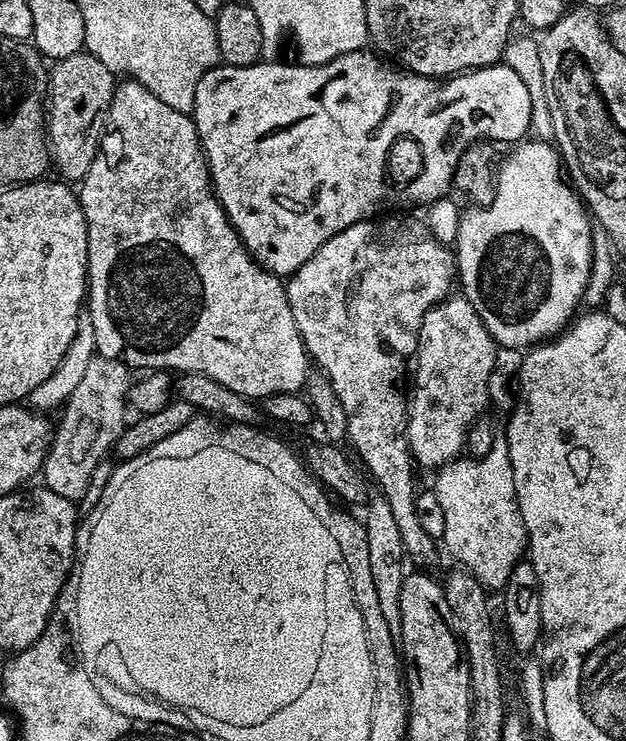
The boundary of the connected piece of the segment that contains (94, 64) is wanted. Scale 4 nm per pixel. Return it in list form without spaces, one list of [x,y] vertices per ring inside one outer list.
[[[87,50],[70,54],[51,65],[46,80],[46,131],[50,160],[60,171],[61,181],[79,182],[90,170],[90,162],[94,162],[100,151],[100,137],[117,83],[111,70]]]

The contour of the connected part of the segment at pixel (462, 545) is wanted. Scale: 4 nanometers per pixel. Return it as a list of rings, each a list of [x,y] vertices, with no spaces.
[[[495,437],[491,449],[482,458],[462,456],[446,464],[437,471],[436,484],[432,490],[437,496],[444,513],[443,545],[452,550],[457,565],[471,573],[489,591],[503,589],[510,572],[523,557],[527,549],[528,532],[522,522],[521,508],[518,506],[514,486],[513,464],[510,462],[508,441],[505,437]]]

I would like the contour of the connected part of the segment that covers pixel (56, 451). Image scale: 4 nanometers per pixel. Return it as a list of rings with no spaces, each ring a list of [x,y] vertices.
[[[99,354],[93,356],[90,366],[86,366],[82,382],[78,382],[74,394],[70,394],[67,404],[59,413],[60,424],[58,420],[52,434],[52,444],[44,456],[43,487],[73,502],[80,502],[87,494],[96,467],[103,462],[107,452],[109,455],[115,449],[116,439],[126,426],[124,415],[130,412],[128,375],[130,369],[121,360],[108,360]]]

